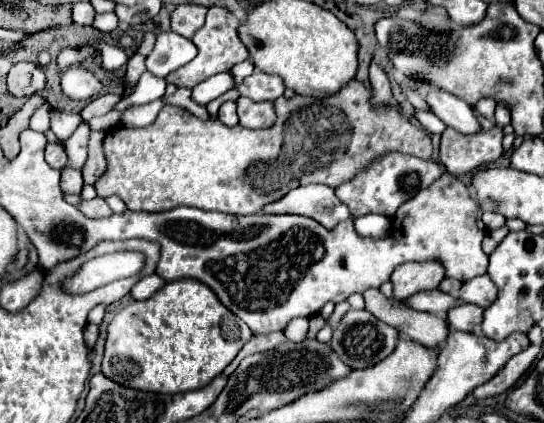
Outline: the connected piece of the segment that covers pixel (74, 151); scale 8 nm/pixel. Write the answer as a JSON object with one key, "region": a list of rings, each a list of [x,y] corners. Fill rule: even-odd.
{"region":[[[83,122],[75,130],[75,134],[69,140],[65,140],[65,148],[67,148],[67,156],[69,156],[69,164],[67,166],[83,168],[83,162],[87,158],[87,140],[89,140],[89,128]]]}

